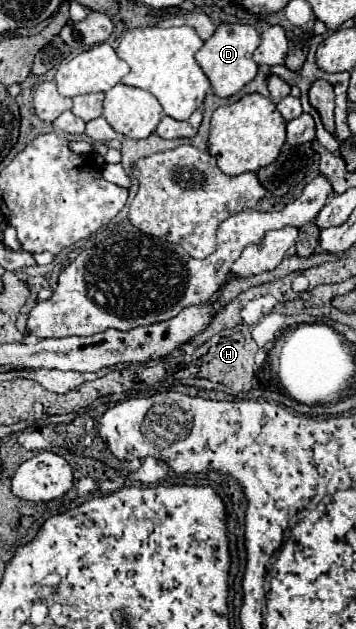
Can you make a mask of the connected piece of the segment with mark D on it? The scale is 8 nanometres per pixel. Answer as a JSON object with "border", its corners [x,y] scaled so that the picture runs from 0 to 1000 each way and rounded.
{"border":[[[621,38],[570,76],[548,86],[565,111],[581,118],[598,146],[615,156],[643,156],[666,149],[688,134],[699,134],[722,121],[722,102],[711,95],[711,83],[728,73],[728,54],[699,38]]]}

